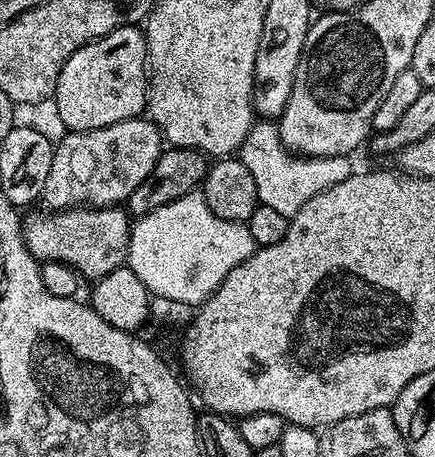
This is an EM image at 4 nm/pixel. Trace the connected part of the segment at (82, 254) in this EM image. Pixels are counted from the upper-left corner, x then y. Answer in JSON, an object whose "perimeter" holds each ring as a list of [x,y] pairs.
{"perimeter":[[[70,207],[63,211],[52,211],[45,213],[43,210],[33,210],[33,215],[25,214],[22,219],[24,226],[24,240],[32,256],[38,260],[49,263],[50,261],[58,261],[70,265],[78,274],[88,281],[95,281],[106,277],[108,271],[112,271],[118,265],[116,254],[121,254],[122,245],[126,245],[130,241],[130,233],[132,232],[132,223],[127,210],[115,207]]]}

